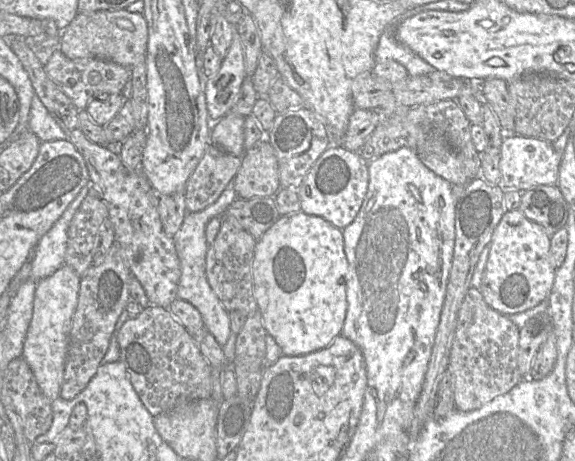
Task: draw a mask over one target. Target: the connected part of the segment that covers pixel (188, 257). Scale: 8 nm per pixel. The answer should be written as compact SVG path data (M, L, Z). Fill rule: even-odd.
M234 178L229 181L218 199L198 212L189 212L184 217L181 227L174 235L174 244L180 261L181 277L177 289L177 298L193 305L201 314L206 329L223 346L226 358L225 366L232 366L235 360L237 334L231 332L229 312L222 306L220 300L210 287L206 277L206 253L209 245L206 242L205 228L207 223L216 216L221 216L237 198L234 190Z

